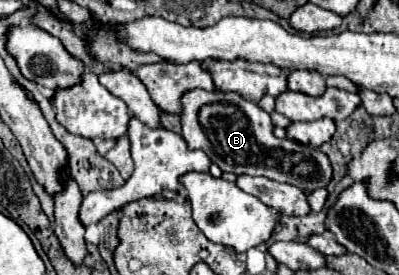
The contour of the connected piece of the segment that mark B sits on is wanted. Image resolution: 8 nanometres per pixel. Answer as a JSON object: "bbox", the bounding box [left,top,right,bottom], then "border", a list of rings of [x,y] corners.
{"bbox":[181,89,331,191],"border":[[[193,89],[183,93],[181,97],[181,135],[187,141],[189,149],[201,149],[207,153],[207,157],[211,157],[211,161],[215,165],[219,165],[221,171],[229,171],[235,175],[265,175],[269,179],[275,181],[283,181],[283,183],[291,183],[303,191],[313,191],[317,187],[325,187],[327,181],[331,179],[331,163],[327,159],[327,155],[323,155],[319,149],[309,147],[309,145],[301,145],[297,141],[291,139],[277,139],[273,135],[273,123],[269,113],[265,113],[257,103],[245,101],[239,93],[231,93],[231,91],[205,91],[205,89]]]}

